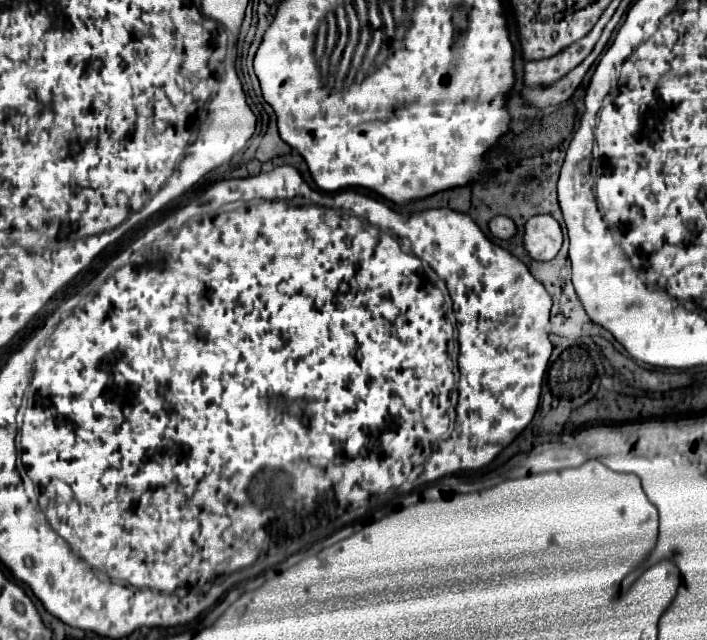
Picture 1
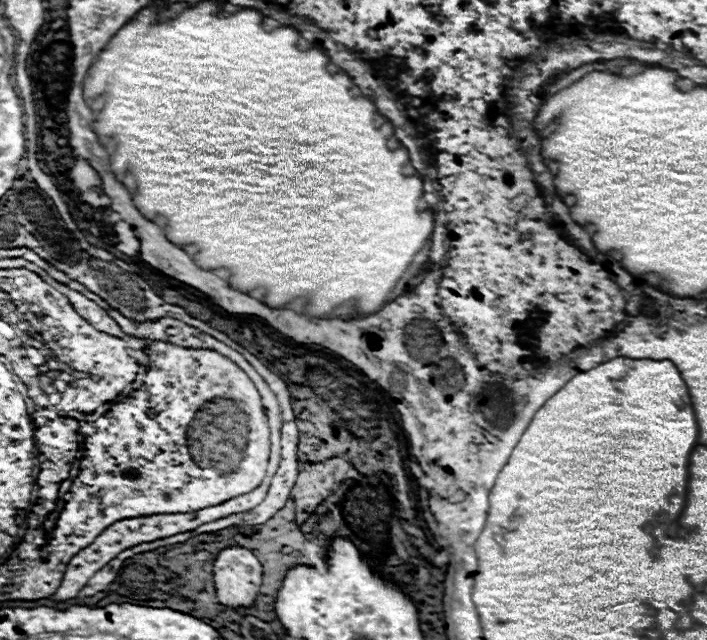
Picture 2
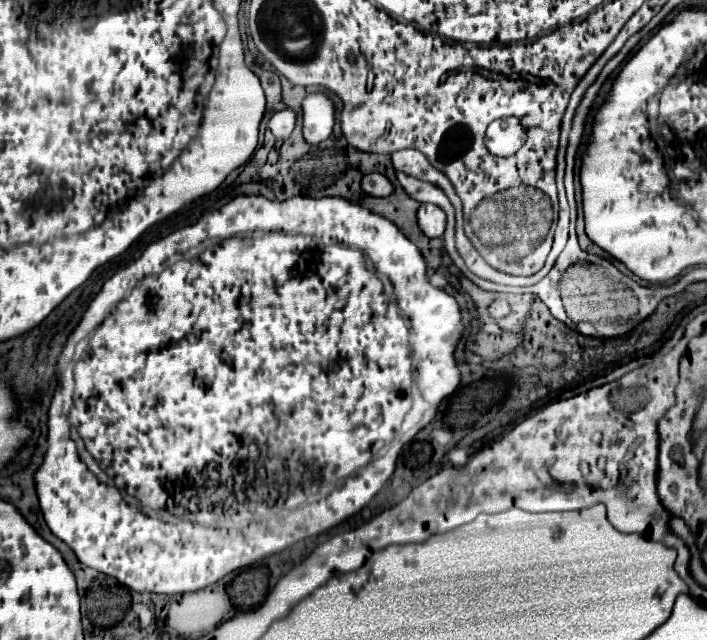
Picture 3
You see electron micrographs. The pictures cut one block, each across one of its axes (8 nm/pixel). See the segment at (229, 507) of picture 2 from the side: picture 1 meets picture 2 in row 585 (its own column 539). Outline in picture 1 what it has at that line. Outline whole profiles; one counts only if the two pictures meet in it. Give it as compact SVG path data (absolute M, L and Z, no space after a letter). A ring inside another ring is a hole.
M608 8L600 16L598 24L590 30L588 36L584 36L582 40L570 44L560 54L556 54L552 58L538 60L538 62L526 62L524 64L524 84L526 86L548 86L548 84L554 84L556 80L564 78L570 70L574 70L592 52L594 44L598 42L598 36L600 36L602 28L612 18L614 10L616 8Z

